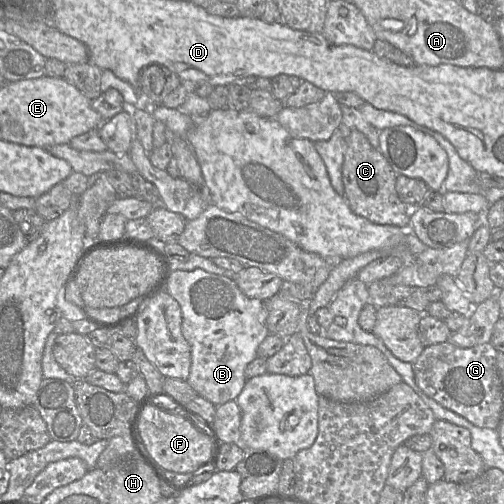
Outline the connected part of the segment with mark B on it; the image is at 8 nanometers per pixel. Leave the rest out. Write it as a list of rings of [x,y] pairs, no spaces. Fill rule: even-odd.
[[[200,268],[173,271],[166,290],[181,307],[182,333],[191,347],[190,374],[186,381],[215,406],[236,400],[246,383],[245,369],[257,357],[258,346],[269,334],[265,302],[244,295],[234,280]]]

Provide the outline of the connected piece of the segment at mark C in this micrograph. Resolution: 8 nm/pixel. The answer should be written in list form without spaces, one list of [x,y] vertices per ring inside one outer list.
[[[346,128],[346,151],[344,155],[342,177],[344,196],[351,210],[379,225],[393,225],[408,229],[410,210],[396,192],[396,177],[392,166],[379,149],[374,148],[367,137],[356,129]]]

